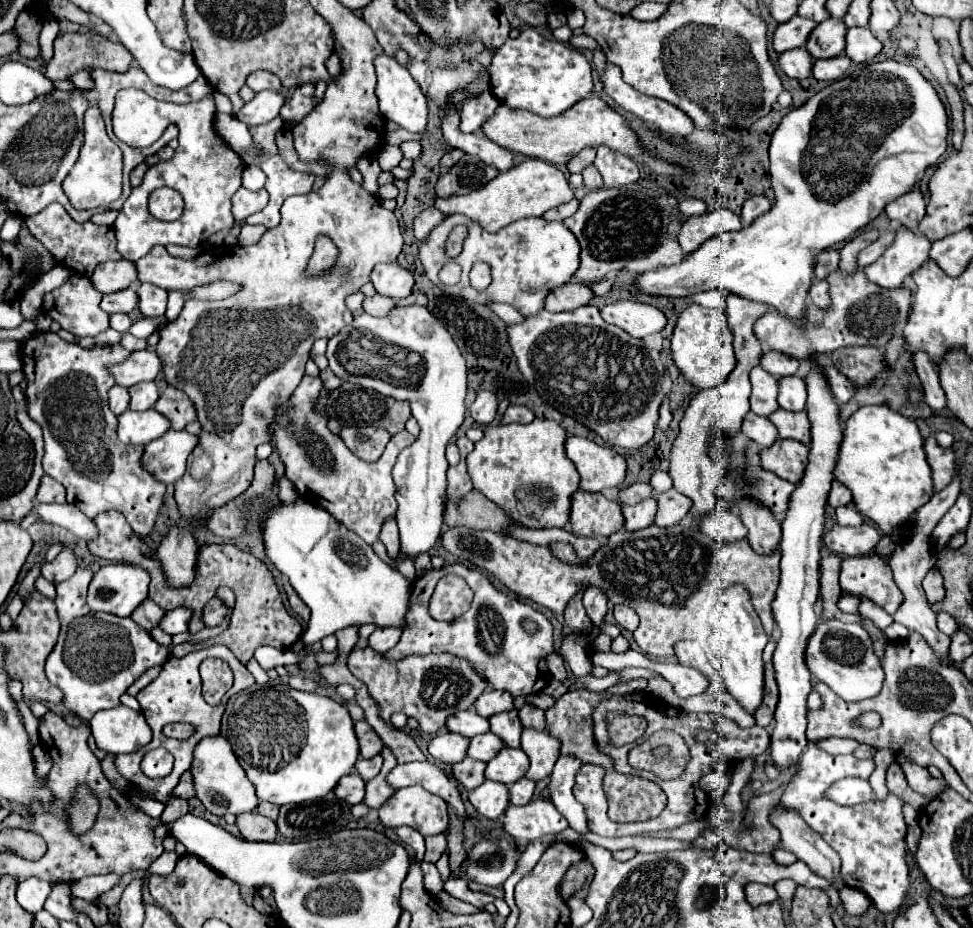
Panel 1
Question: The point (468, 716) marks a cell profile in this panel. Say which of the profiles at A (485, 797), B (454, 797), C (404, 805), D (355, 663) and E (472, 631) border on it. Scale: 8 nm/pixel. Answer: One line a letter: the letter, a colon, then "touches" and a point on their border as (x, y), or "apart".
A: apart
B: apart
C: apart
D: touches (454, 713)
E: apart

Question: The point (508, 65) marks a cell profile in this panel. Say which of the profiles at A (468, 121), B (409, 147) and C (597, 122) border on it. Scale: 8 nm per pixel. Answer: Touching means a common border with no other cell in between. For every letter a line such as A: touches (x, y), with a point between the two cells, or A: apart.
A: touches (495, 96)
B: apart
C: touches (539, 114)

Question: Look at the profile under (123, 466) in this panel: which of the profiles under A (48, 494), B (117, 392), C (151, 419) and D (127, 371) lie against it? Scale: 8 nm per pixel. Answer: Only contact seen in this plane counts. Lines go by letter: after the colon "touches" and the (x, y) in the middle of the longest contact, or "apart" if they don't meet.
A: touches (60, 484)
B: touches (108, 402)
C: touches (120, 440)
D: touches (113, 365)

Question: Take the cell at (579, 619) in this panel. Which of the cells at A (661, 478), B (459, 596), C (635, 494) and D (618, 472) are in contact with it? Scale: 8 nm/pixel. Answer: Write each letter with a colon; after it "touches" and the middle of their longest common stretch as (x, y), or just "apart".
A: apart
B: apart
C: apart
D: apart

